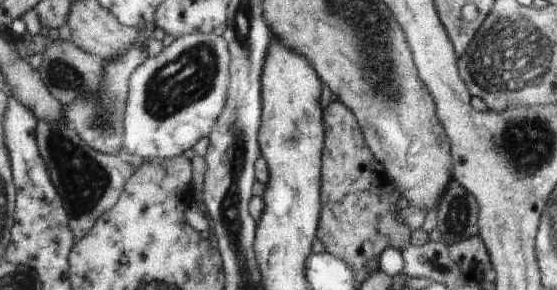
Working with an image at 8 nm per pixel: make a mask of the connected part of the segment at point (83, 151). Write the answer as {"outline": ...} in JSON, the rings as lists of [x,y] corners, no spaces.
{"outline":[[[64,119],[58,124],[37,120],[35,131],[40,156],[45,160],[52,186],[60,191],[70,230],[78,242],[90,232],[96,219],[116,204],[135,170],[121,155],[108,156],[92,150]]]}

